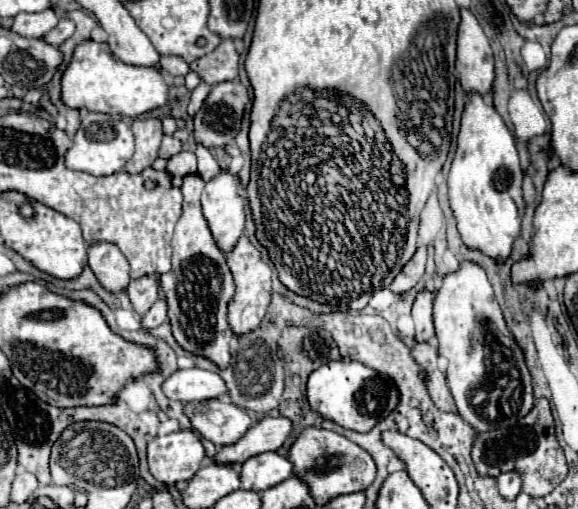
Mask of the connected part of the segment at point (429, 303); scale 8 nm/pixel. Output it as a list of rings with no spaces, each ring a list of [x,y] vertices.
[[[421,290],[413,302],[413,320],[415,320],[415,338],[417,340],[433,340],[433,298],[435,292]]]

